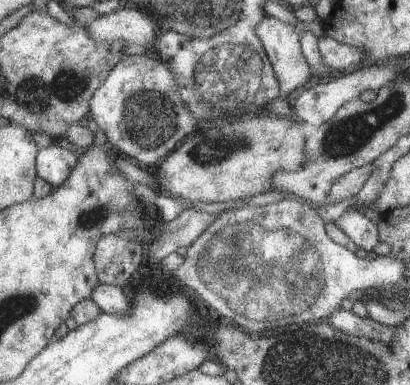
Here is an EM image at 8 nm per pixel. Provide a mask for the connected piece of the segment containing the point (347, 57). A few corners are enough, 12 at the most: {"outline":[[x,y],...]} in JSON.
{"outline":[[323,34],[315,38],[322,62],[335,73],[355,68],[362,53]]}

